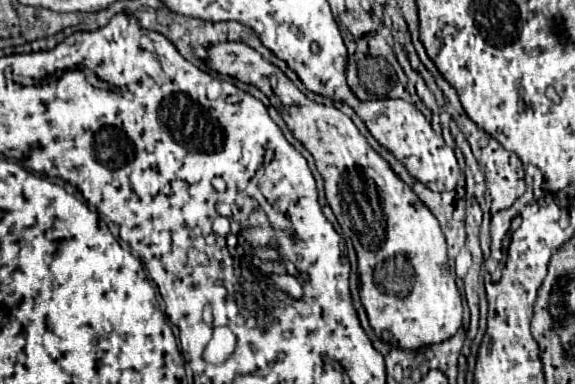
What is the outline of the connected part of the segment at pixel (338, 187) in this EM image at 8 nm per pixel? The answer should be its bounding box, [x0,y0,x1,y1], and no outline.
[209,43,461,351]

